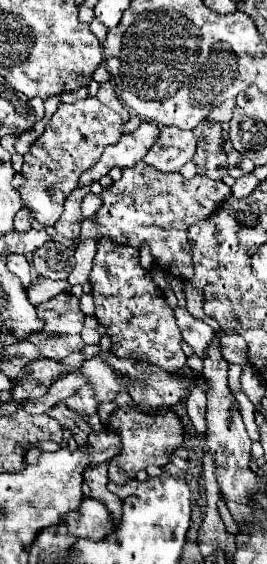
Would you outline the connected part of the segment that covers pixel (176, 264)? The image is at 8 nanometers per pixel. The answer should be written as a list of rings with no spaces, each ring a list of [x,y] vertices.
[[[139,161],[135,167],[123,169],[123,177],[101,193],[103,207],[91,219],[83,221],[81,241],[89,237],[111,237],[119,245],[131,245],[137,249],[147,241],[165,275],[189,281],[193,277],[193,261],[187,229],[203,217],[211,217],[229,195],[231,187],[223,181],[213,181],[203,175],[195,175],[187,181],[181,173],[163,173]]]

